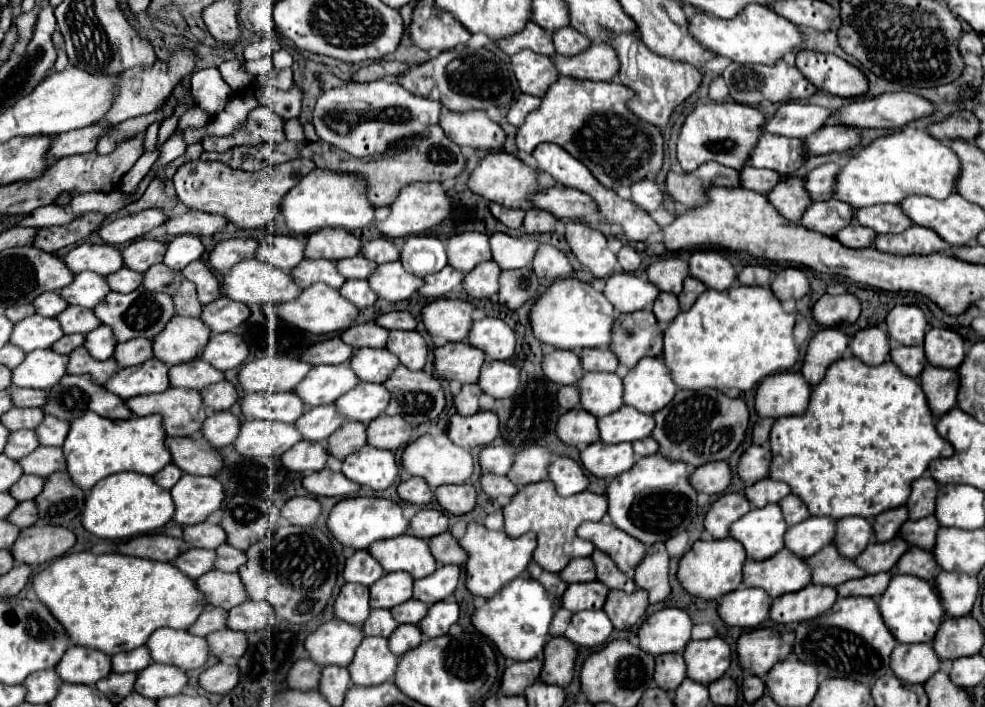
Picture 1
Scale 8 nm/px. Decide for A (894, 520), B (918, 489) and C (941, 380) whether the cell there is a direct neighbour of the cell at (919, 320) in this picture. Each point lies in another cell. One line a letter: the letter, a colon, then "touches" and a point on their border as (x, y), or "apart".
A: apart
B: apart
C: apart

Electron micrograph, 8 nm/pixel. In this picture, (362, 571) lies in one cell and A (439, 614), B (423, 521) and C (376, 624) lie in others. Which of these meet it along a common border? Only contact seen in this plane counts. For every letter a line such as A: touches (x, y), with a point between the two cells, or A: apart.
A: apart
B: apart
C: apart

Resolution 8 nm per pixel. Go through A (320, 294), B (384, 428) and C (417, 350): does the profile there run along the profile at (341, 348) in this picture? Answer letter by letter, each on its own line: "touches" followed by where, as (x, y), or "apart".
A: touches (330, 335)
B: apart
C: apart

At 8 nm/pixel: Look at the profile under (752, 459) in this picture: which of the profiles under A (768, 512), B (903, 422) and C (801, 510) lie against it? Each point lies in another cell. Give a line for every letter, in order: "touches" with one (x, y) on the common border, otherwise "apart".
A: apart
B: touches (771, 459)
C: apart

